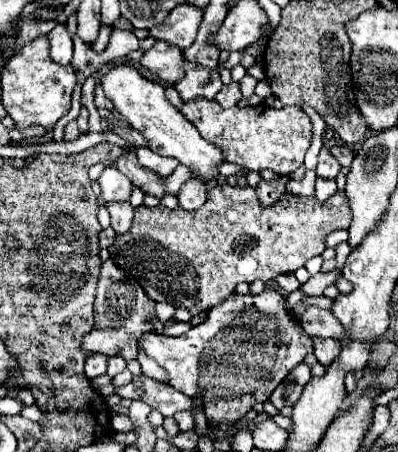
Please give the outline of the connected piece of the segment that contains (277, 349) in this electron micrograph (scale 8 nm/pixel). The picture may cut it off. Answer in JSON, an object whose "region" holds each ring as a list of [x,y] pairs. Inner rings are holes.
{"region":[[[275,289],[261,295],[229,295],[221,305],[211,307],[209,317],[179,337],[147,333],[139,339],[147,357],[155,359],[169,373],[169,385],[187,397],[199,397],[209,423],[237,423],[253,409],[255,391],[269,381],[283,381],[287,373],[313,351],[311,337],[285,309],[285,299]]]}

